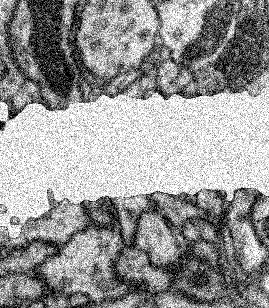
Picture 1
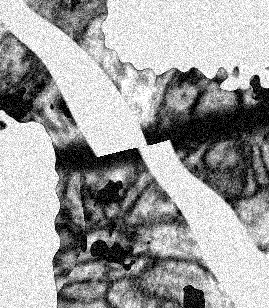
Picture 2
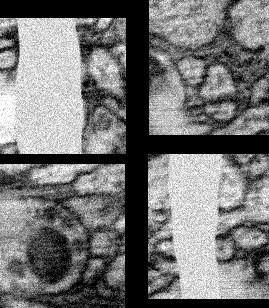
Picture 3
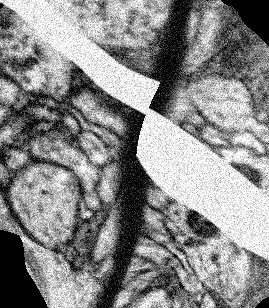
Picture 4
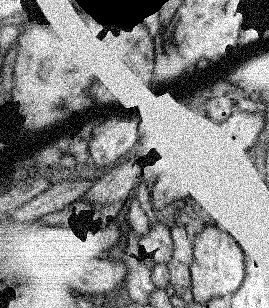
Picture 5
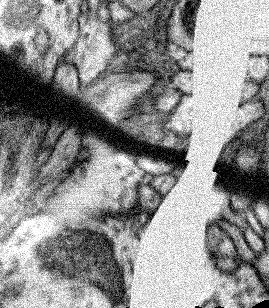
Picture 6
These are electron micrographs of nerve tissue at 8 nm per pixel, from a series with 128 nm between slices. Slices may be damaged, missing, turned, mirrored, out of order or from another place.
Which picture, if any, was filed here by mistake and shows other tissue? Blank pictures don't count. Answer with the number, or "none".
none

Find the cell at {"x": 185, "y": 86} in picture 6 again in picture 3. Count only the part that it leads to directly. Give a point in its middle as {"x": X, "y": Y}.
{"x": 219, "y": 80}

